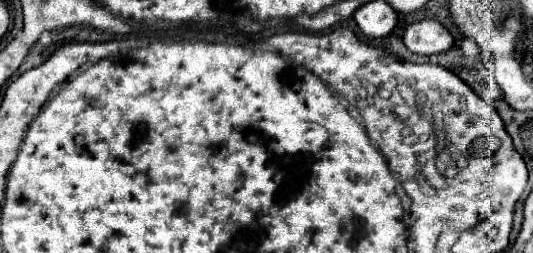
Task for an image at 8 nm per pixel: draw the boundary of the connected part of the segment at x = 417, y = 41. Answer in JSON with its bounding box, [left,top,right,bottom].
[404,19,454,55]

